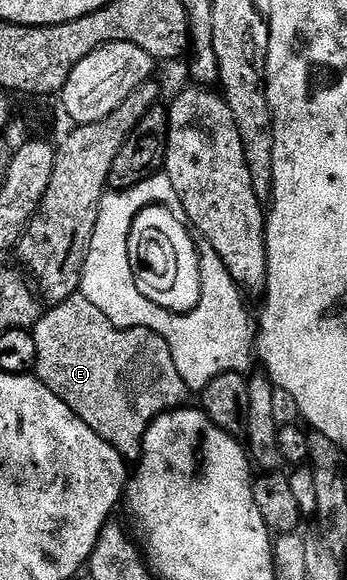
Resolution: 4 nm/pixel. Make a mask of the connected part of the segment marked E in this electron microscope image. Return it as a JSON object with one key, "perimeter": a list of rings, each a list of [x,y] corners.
{"perimeter":[[[74,295],[63,303],[42,312],[41,318],[33,326],[37,364],[35,376],[42,381],[95,435],[107,439],[115,451],[126,462],[137,463],[141,460],[141,441],[147,435],[151,423],[159,415],[171,409],[180,409],[186,404],[190,386],[177,366],[177,358],[171,355],[171,347],[161,338],[161,334],[150,329],[120,329],[91,303],[91,299]]]}

